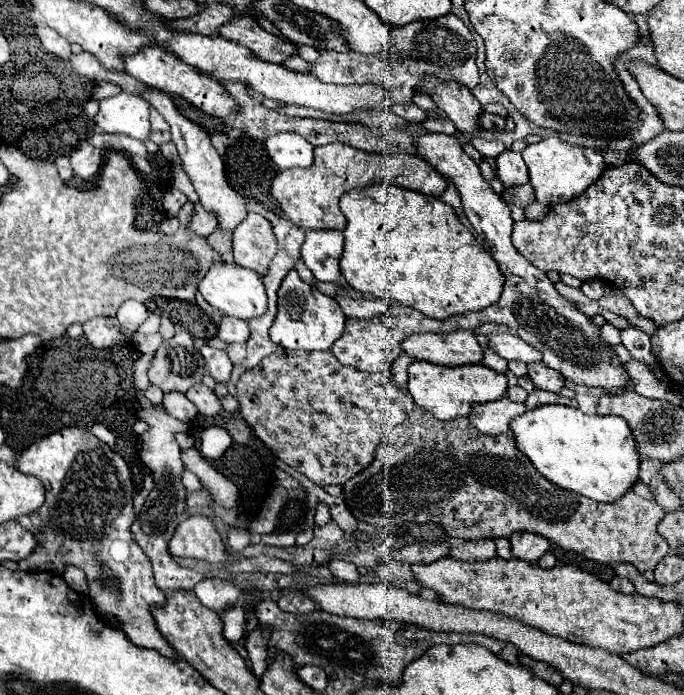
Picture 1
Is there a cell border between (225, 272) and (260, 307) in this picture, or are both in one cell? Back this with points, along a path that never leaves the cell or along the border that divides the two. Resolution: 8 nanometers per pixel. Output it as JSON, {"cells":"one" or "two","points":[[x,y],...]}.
{"cells":"one","points":[[260,304]]}

